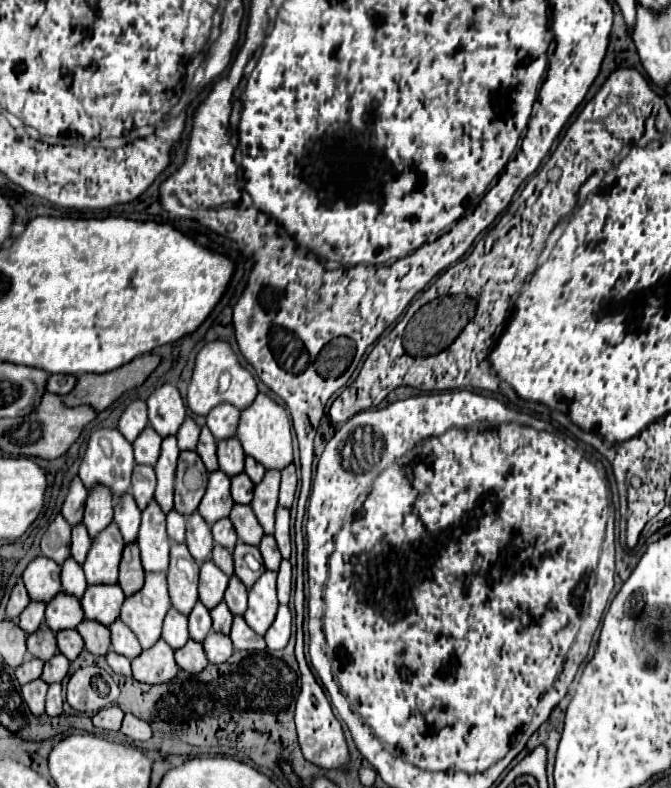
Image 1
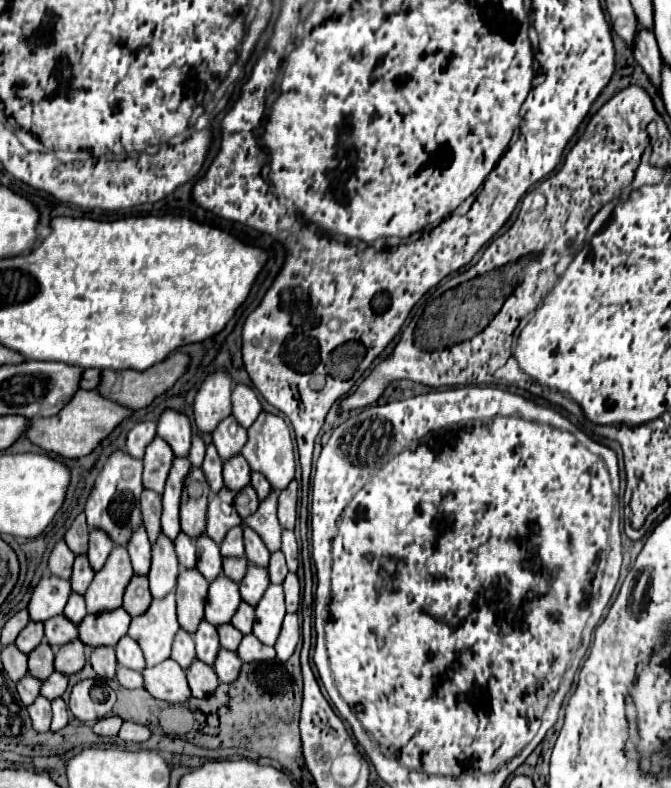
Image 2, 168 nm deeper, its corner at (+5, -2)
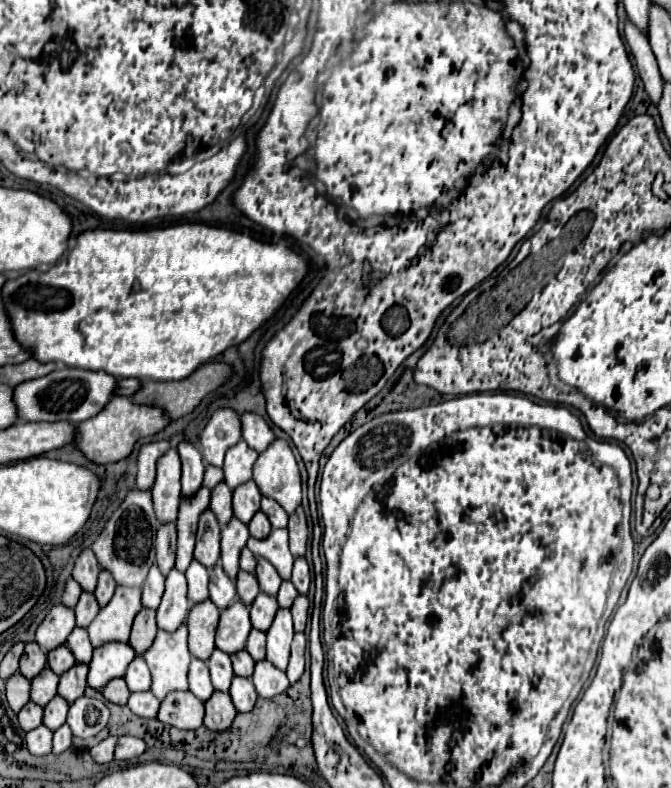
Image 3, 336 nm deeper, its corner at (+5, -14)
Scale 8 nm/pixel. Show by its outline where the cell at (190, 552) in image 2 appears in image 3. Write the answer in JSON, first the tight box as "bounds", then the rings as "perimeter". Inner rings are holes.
{"bounds":[186,559,208,603],"perimeter":[[[192,559],[190,567],[186,569],[186,579],[188,579],[188,599],[190,603],[200,603],[208,599],[208,569],[202,563],[196,563]]]}

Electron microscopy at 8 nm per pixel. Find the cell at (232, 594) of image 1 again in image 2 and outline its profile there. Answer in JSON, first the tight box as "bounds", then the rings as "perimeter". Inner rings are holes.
{"bounds":[232,603,254,635],"perimeter":[[[242,603],[240,609],[236,611],[234,619],[232,619],[232,625],[234,625],[240,633],[248,635],[248,633],[252,633],[252,623],[254,623],[254,607],[250,607],[248,603]]]}

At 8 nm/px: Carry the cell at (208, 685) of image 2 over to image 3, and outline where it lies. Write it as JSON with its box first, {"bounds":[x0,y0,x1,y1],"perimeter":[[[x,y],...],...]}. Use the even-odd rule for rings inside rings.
{"bounds":[204,691,236,731],"perimeter":[[[214,691],[208,701],[204,701],[204,725],[214,731],[224,731],[232,725],[232,719],[236,715],[236,709],[232,705],[232,699],[228,693]]]}

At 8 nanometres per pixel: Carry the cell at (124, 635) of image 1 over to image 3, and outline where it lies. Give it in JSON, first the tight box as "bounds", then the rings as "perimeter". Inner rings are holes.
{"bounds":[124,657,150,691],"perimeter":[[[134,657],[134,661],[126,669],[124,681],[130,691],[148,691],[150,689],[150,671],[142,657]]]}

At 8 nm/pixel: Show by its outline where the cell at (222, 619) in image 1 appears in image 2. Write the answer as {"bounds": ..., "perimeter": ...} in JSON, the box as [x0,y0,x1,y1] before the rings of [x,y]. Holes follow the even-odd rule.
{"bounds":[218,625,242,651],"perimeter":[[[232,625],[218,627],[218,635],[220,635],[222,647],[228,649],[228,651],[236,651],[236,647],[240,645],[240,639],[242,639],[242,633],[236,631]]]}

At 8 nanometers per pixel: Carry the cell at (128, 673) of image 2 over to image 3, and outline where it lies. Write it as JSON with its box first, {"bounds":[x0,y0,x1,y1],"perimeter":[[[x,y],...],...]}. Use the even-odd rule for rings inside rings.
{"bounds":[128,691,160,717],"perimeter":[[[140,691],[140,693],[130,693],[128,697],[128,707],[140,715],[140,717],[156,717],[156,711],[160,707],[160,701],[152,695],[152,691]]]}

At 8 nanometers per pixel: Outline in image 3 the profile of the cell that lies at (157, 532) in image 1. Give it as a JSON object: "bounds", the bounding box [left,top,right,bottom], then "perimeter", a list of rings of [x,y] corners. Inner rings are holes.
{"bounds":[156,569,190,631],"perimeter":[[[172,569],[166,577],[166,589],[156,609],[156,621],[160,629],[174,631],[178,625],[186,623],[190,601],[186,595],[186,577],[184,573]]]}

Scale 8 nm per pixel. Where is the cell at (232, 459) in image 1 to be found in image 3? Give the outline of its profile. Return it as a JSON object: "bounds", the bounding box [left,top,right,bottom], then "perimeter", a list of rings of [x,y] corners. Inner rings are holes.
{"bounds":[232,481,260,523],"perimeter":[[[246,481],[242,485],[238,485],[232,491],[232,507],[234,507],[234,515],[242,521],[248,523],[248,519],[252,519],[252,515],[260,509],[260,491],[256,487],[256,483]]]}

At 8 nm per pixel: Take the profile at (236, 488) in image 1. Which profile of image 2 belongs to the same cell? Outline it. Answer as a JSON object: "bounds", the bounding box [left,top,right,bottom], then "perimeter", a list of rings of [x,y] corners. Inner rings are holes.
{"bounds":[234,487,260,519],"perimeter":[[[252,487],[242,489],[242,491],[236,493],[236,497],[234,497],[234,507],[236,507],[236,511],[240,513],[242,519],[246,519],[248,515],[252,515],[258,505],[260,505],[260,501],[258,501],[258,495],[256,495],[256,491],[254,491]]]}

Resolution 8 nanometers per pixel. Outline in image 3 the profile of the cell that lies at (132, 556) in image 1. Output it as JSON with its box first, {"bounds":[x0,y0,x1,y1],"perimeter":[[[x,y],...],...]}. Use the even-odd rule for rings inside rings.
{"bounds":[130,607,156,653],"perimeter":[[[142,607],[140,613],[136,615],[134,623],[132,623],[132,633],[130,633],[130,645],[134,647],[136,653],[142,653],[144,649],[150,647],[152,639],[156,637],[156,619],[154,619],[154,611],[148,607]]]}

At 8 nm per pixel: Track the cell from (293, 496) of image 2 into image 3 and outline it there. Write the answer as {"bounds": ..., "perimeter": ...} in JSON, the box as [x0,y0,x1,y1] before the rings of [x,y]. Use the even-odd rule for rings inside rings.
{"bounds":[288,507,308,555],"perimeter":[[[298,507],[288,519],[288,533],[290,533],[290,551],[292,555],[306,553],[306,539],[308,539],[308,525],[302,507]]]}

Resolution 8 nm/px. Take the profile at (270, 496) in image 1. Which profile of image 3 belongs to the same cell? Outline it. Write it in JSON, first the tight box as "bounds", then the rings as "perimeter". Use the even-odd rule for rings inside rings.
{"bounds":[246,529,294,579],"perimeter":[[[272,529],[266,539],[248,539],[246,545],[254,555],[268,559],[282,579],[290,579],[292,573],[292,559],[294,555],[288,549],[288,531],[286,529]]]}

